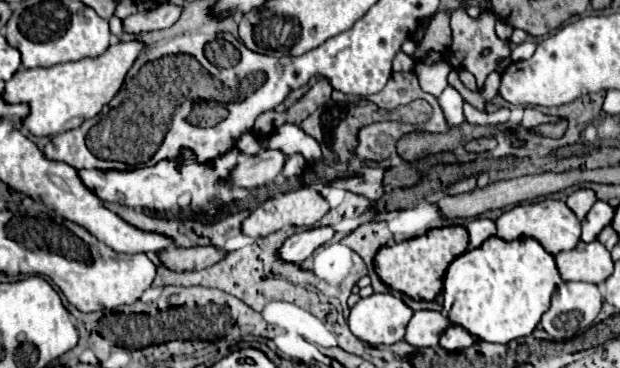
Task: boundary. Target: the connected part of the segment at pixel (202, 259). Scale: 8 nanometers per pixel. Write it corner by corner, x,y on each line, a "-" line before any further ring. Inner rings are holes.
170,248
158,254
160,264
172,272
202,270
216,264
220,258
222,254
218,254
216,248

